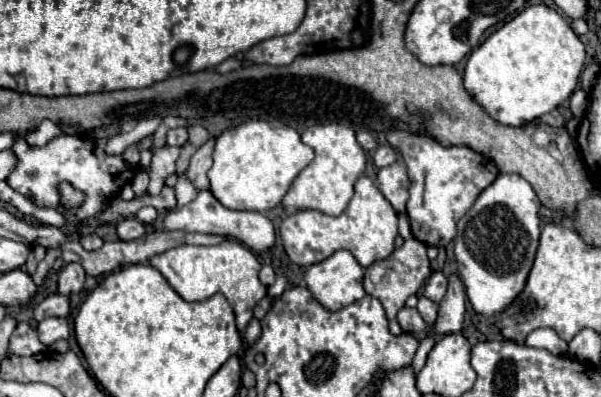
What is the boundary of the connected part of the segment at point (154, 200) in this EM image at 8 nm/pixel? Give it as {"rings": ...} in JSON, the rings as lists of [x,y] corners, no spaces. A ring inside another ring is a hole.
{"rings":[[[164,186],[162,188],[162,194],[160,196],[152,196],[150,198],[150,204],[160,210],[160,212],[166,212],[166,210],[172,210],[176,206],[176,196],[174,196],[174,190]]]}

